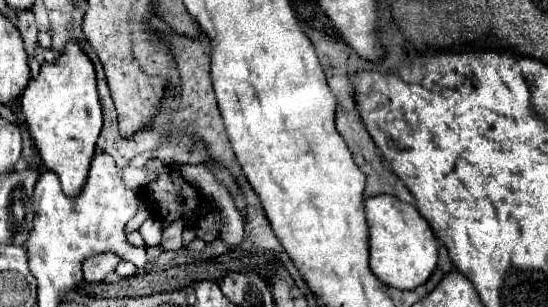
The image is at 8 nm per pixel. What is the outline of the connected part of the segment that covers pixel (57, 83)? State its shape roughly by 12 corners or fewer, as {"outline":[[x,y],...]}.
{"outline":[[75,41],[19,99],[43,167],[81,195],[103,125]]}

